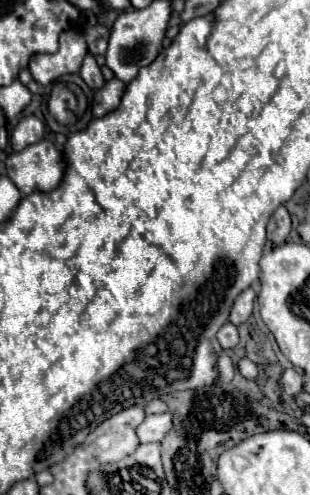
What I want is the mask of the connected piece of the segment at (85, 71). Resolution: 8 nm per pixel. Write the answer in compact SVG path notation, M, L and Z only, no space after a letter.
M86 54L84 62L82 62L82 68L80 68L80 76L84 78L84 82L92 88L92 90L100 90L104 86L104 78L102 78L102 72L94 60L92 54Z

